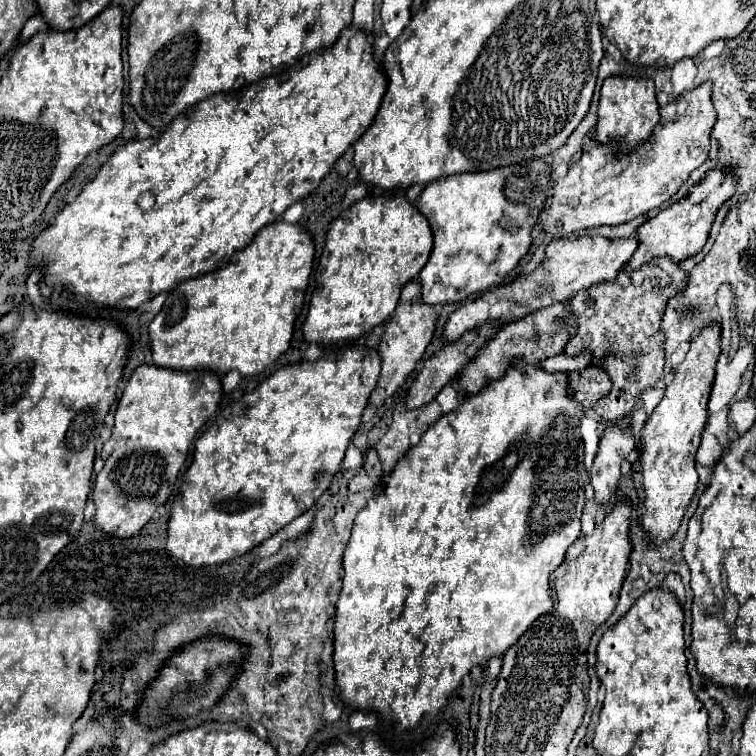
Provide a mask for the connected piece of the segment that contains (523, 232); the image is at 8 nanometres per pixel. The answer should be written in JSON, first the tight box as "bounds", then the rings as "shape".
{"bounds":[417,157,551,303],"shape":[[[543,157],[531,159],[531,163],[523,163],[519,167],[499,167],[499,171],[481,171],[471,175],[451,175],[451,179],[429,183],[417,201],[417,207],[427,217],[435,237],[431,257],[419,273],[423,285],[423,303],[455,303],[467,299],[473,293],[481,293],[493,285],[499,285],[531,249],[531,233],[545,201],[551,197],[551,183],[551,165]]]}

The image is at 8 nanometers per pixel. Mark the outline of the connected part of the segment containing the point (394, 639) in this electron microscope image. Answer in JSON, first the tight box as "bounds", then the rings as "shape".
{"bounds":[333,361,587,737],"shape":[[[517,361],[513,365],[507,367],[505,375],[501,379],[495,379],[495,381],[489,381],[479,393],[475,395],[465,395],[463,401],[459,403],[459,407],[455,411],[449,411],[445,413],[433,427],[429,427],[429,431],[419,439],[417,445],[413,445],[405,457],[401,457],[395,465],[395,469],[391,471],[391,475],[385,479],[383,485],[377,487],[375,495],[367,501],[367,505],[363,507],[363,511],[355,517],[355,525],[353,525],[353,533],[351,533],[351,539],[349,539],[349,545],[345,549],[345,555],[343,555],[343,587],[341,587],[341,595],[339,595],[339,601],[337,601],[337,615],[335,615],[335,653],[333,653],[333,663],[335,663],[335,677],[337,677],[337,687],[341,691],[341,697],[347,705],[353,705],[357,709],[373,709],[377,711],[383,719],[387,721],[393,721],[395,725],[399,725],[399,729],[403,729],[405,733],[412,733],[412,737],[420,736],[421,733],[427,730],[427,727],[439,717],[441,713],[441,707],[449,701],[451,693],[455,693],[455,689],[459,687],[461,679],[475,667],[475,665],[483,665],[487,663],[491,657],[495,655],[503,655],[513,643],[515,639],[519,639],[529,627],[531,623],[543,615],[543,613],[549,613],[551,607],[553,607],[553,599],[551,599],[551,589],[549,589],[549,575],[551,571],[555,571],[563,559],[565,559],[565,553],[567,553],[567,547],[579,537],[581,533],[581,513],[583,513],[583,507],[585,507],[585,493],[583,493],[583,483],[587,481],[587,469],[585,469],[585,451],[583,451],[583,439],[581,439],[581,431],[579,431],[579,425],[581,425],[581,417],[583,417],[583,407],[579,407],[579,403],[575,403],[575,399],[571,399],[571,389],[569,389],[569,373],[547,373],[543,371],[539,365],[529,365],[529,363],[523,363],[523,361]]]}

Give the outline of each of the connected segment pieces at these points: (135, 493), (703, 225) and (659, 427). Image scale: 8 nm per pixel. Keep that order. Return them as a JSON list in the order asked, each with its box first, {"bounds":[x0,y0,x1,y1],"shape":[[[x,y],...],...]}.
[{"bounds":[93,365,221,539],"shape":[[[139,365],[135,369],[123,391],[121,401],[117,403],[113,435],[101,449],[101,459],[105,467],[97,475],[93,489],[93,501],[97,505],[95,525],[99,529],[121,539],[133,537],[143,529],[143,525],[153,517],[157,507],[161,507],[173,493],[177,475],[187,461],[191,441],[205,425],[205,421],[217,411],[221,397],[221,377],[207,375],[207,371],[199,371],[199,375],[183,375],[181,371],[167,371],[167,367],[155,365]]]},{"bounds":[625,169,737,269],"shape":[[[711,169],[703,175],[703,179],[693,185],[687,193],[687,197],[675,201],[673,205],[669,205],[667,209],[659,211],[657,217],[645,221],[639,231],[637,231],[637,239],[639,239],[639,247],[635,251],[635,255],[631,257],[631,261],[625,265],[625,269],[635,269],[641,267],[645,263],[649,263],[653,257],[665,257],[669,255],[673,261],[685,261],[687,257],[693,257],[695,253],[699,253],[709,237],[713,219],[719,211],[719,207],[735,193],[737,187],[737,179],[735,175],[731,175],[731,171],[723,171],[723,169]]]},{"bounds":[633,325,721,543],"shape":[[[711,325],[703,327],[693,339],[691,339],[691,349],[685,355],[685,359],[679,363],[673,381],[665,387],[665,395],[661,403],[655,407],[655,411],[649,415],[645,427],[641,429],[641,449],[639,449],[639,459],[633,463],[633,481],[637,487],[637,493],[643,495],[639,509],[641,513],[641,525],[643,529],[651,535],[651,541],[665,543],[671,539],[671,535],[679,529],[679,523],[683,519],[685,509],[691,503],[691,497],[697,489],[697,471],[695,471],[695,455],[701,443],[701,433],[707,423],[707,401],[711,393],[711,385],[715,379],[715,367],[721,355],[721,327]]]}]

